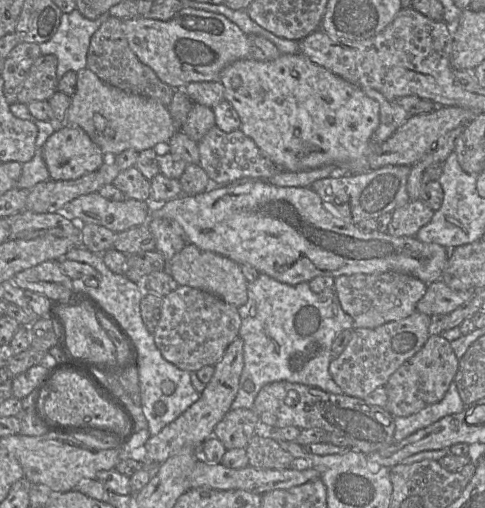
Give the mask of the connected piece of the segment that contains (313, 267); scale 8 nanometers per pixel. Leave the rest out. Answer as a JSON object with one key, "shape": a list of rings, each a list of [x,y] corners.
{"shape":[[[265,180],[248,181],[199,193],[180,196],[160,205],[149,202],[149,219],[166,218],[179,224],[188,243],[223,255],[234,262],[249,264],[259,273],[289,285],[309,282],[317,276],[338,277],[352,274],[401,272],[410,274],[426,284],[441,278],[449,249],[436,243],[425,243],[416,237],[392,236],[379,230],[364,232],[325,208],[320,196],[310,187],[279,187]]]}

